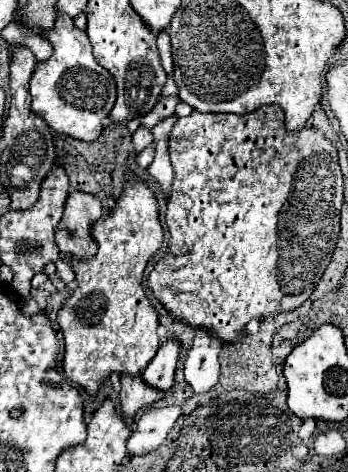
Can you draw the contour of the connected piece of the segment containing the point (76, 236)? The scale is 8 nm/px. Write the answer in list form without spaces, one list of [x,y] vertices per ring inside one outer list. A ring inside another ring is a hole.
[[[81,191],[71,193],[65,201],[65,213],[63,213],[63,219],[61,219],[59,229],[57,229],[57,245],[59,245],[61,253],[69,253],[75,259],[89,259],[91,255],[95,255],[97,253],[97,243],[91,237],[91,225],[101,215],[103,215],[103,209],[101,209],[101,201],[97,197],[81,193]]]

